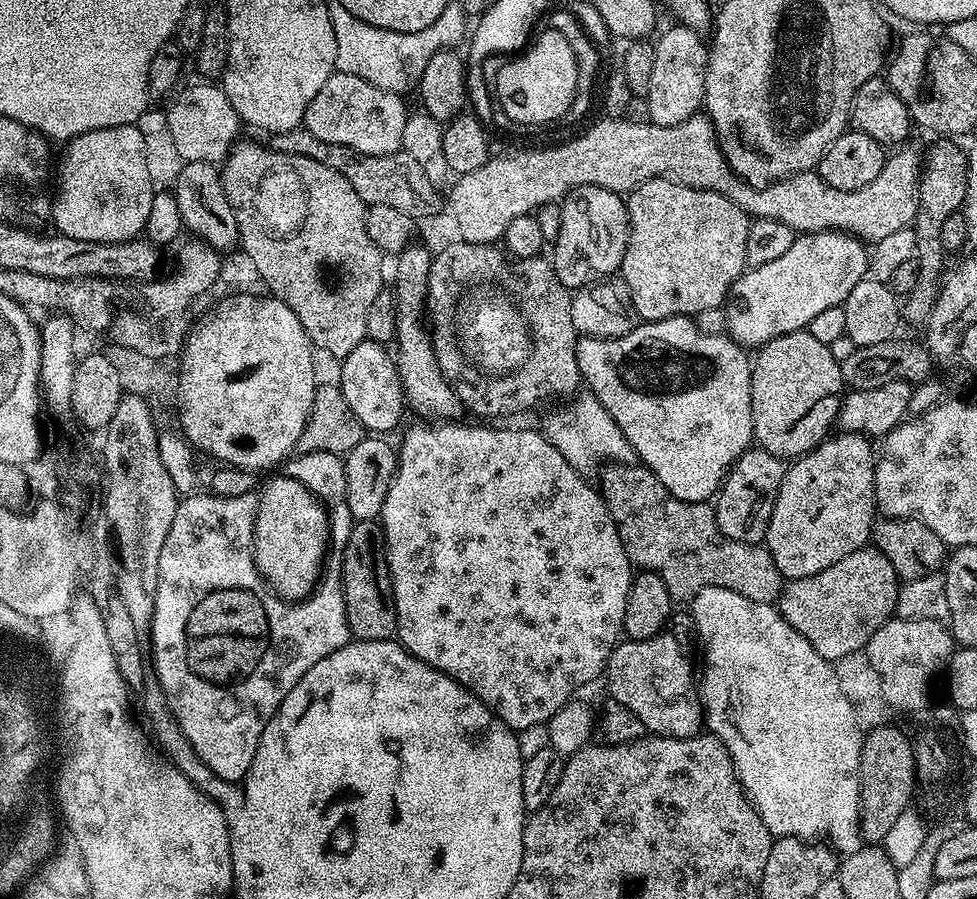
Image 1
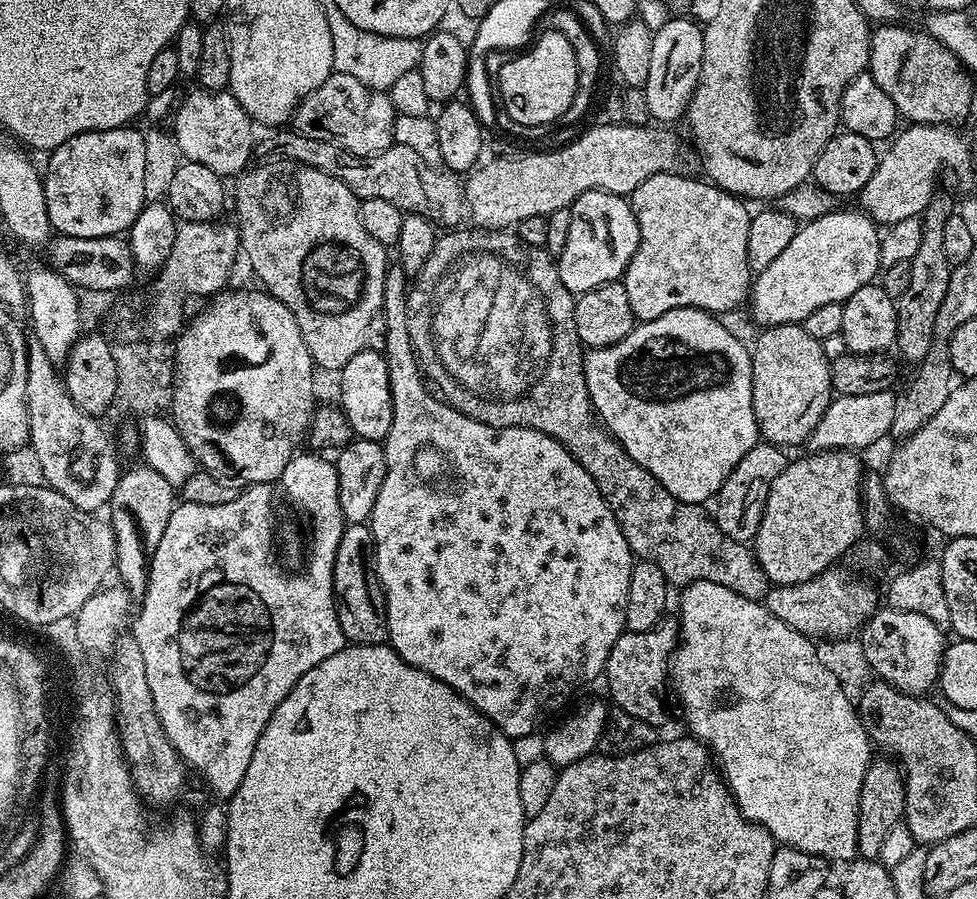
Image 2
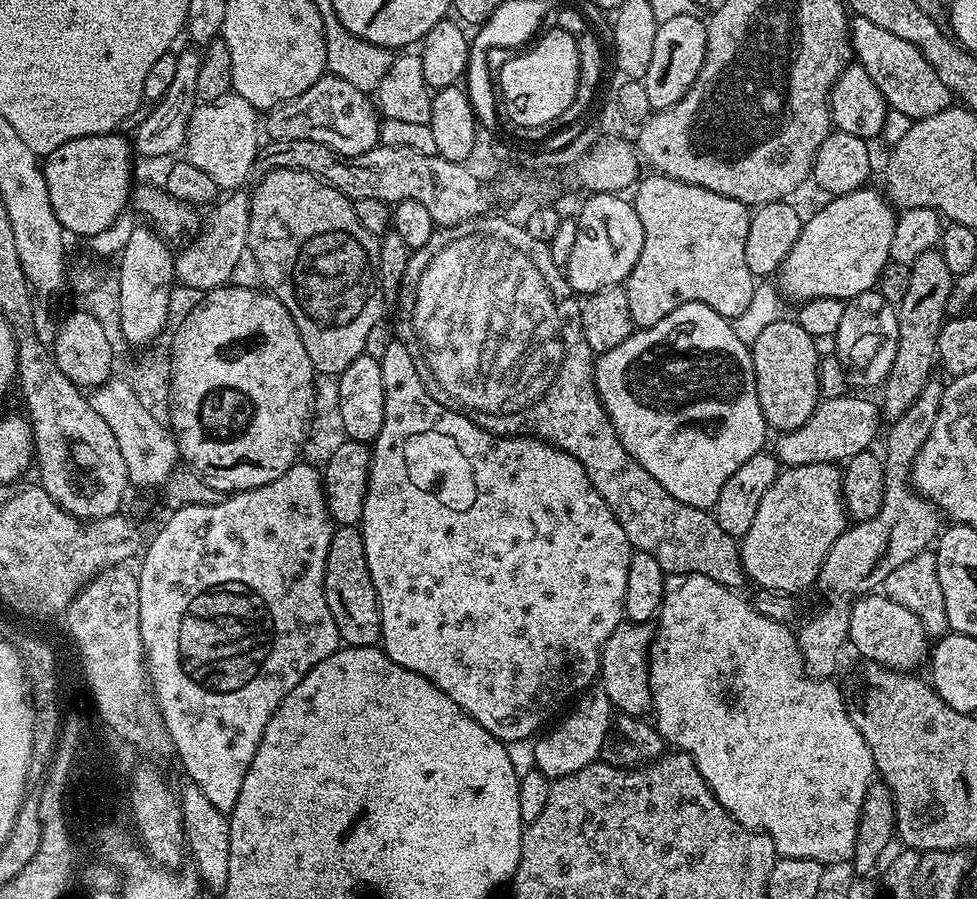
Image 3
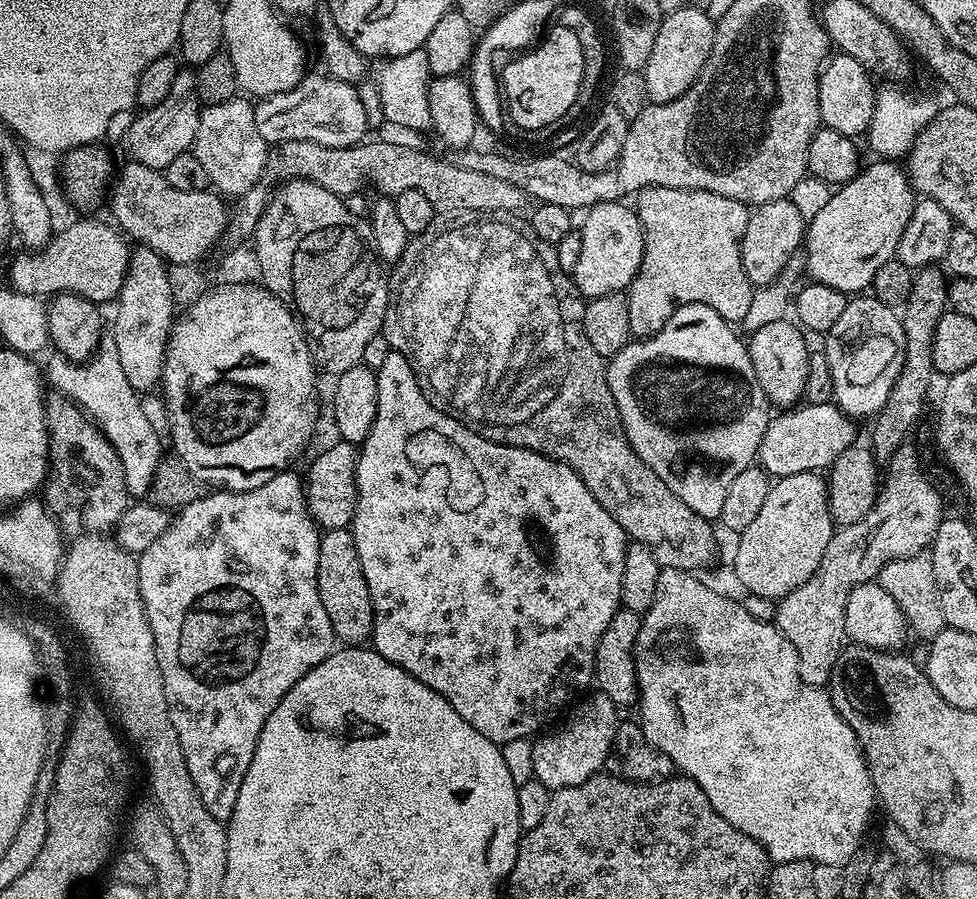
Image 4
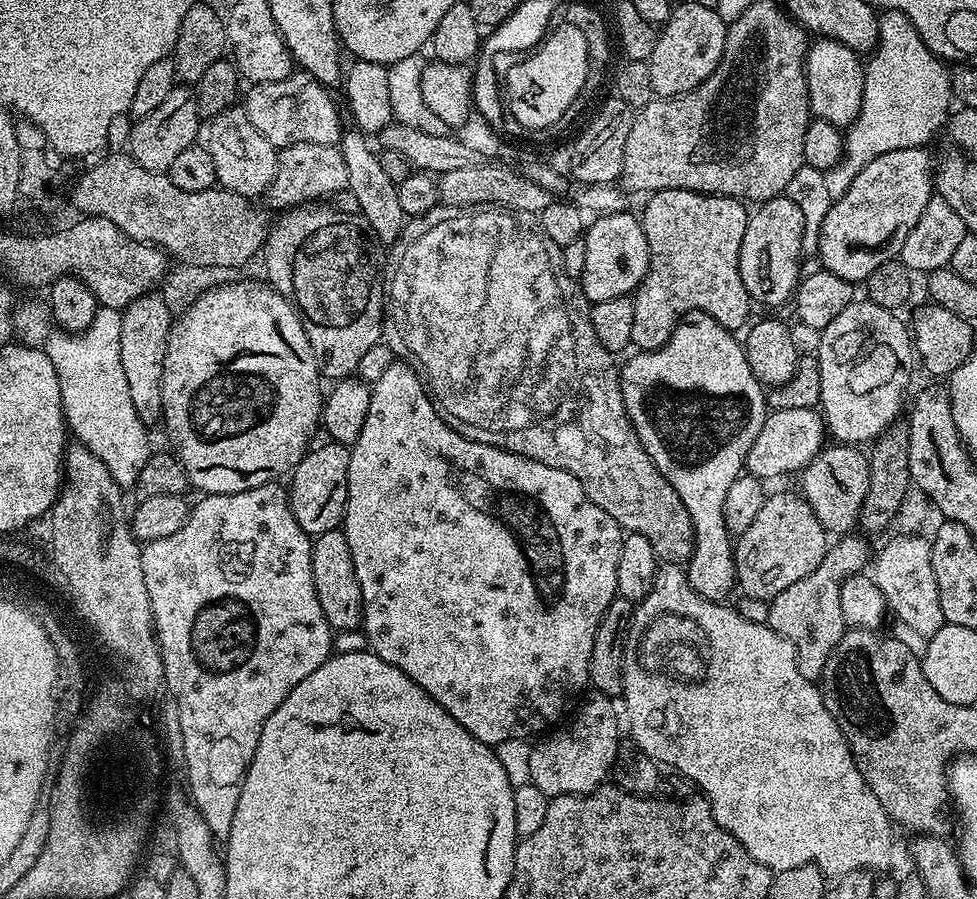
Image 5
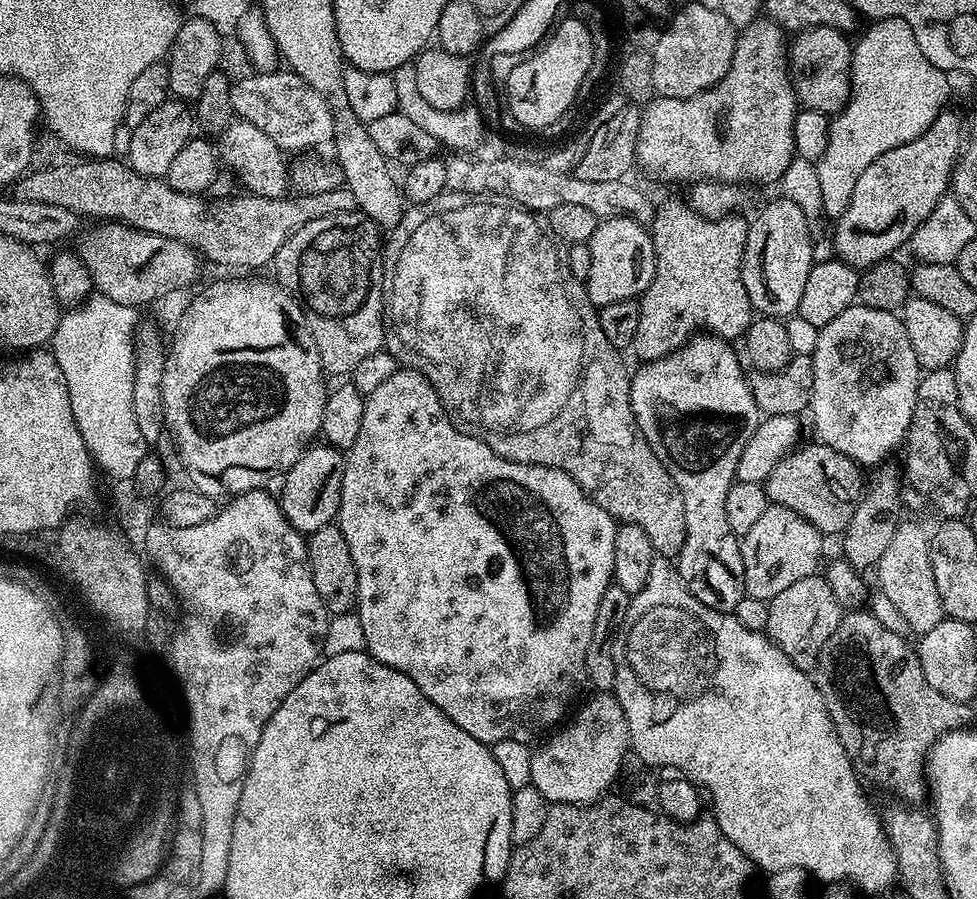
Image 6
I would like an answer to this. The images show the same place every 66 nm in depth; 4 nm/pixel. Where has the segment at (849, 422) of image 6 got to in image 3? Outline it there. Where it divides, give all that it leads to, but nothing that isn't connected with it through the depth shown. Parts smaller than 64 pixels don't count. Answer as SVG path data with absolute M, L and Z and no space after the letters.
M878 290L863 292L847 301L834 337L835 355L853 372L853 381L864 386L879 387L893 366L898 348L898 320L895 305L886 302Z

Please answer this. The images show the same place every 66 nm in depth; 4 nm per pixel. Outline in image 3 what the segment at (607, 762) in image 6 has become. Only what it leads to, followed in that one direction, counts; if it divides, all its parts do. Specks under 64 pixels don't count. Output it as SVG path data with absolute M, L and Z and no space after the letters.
M593 686L579 693L578 699L571 708L572 713L553 732L545 731L536 740L534 746L536 771L541 772L551 781L569 776L586 766L597 763L600 760L604 739L614 719L614 709L610 698L606 690L599 686Z

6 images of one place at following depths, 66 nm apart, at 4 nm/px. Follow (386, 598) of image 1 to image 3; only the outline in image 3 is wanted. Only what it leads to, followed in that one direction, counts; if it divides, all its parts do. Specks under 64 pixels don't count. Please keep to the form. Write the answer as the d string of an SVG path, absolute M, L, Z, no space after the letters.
M340 526L333 531L330 538L330 550L326 554L326 574L324 575L324 593L326 606L330 606L330 618L338 626L341 641L350 648L370 648L381 643L380 611L374 582L370 578L370 566L366 566L366 546L362 542L359 527Z

